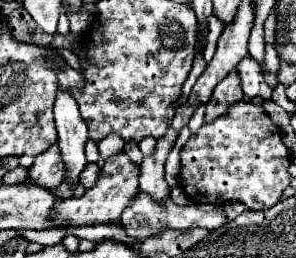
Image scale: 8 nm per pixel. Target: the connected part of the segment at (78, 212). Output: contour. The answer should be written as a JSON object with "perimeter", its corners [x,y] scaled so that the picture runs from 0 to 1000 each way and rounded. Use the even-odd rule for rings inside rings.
{"perimeter":[[[426,593],[365,609],[311,733],[297,733],[277,764],[236,764],[189,795],[189,864],[196,872],[324,872],[324,864],[392,857],[412,833],[419,802],[446,787],[446,756],[459,756],[459,740],[473,733],[466,678],[473,678],[466,640],[453,640]]]}

